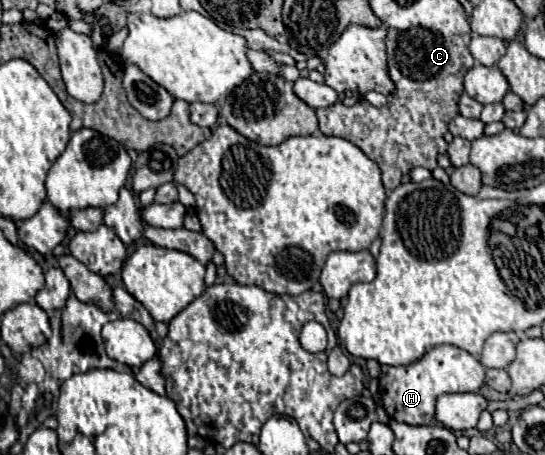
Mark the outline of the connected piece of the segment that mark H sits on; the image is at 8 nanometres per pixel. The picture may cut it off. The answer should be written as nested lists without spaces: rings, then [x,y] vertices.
[[[436,346],[422,360],[408,366],[382,366],[380,396],[382,406],[390,418],[410,426],[428,426],[434,422],[436,396],[446,392],[478,392],[484,384],[484,366],[456,346]]]

